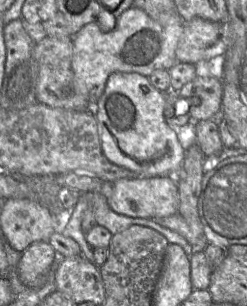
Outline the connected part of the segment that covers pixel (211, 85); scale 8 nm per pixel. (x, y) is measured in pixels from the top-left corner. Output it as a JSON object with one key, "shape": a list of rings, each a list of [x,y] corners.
{"shape":[[[196,77],[178,91],[180,98],[199,98],[199,105],[189,106],[188,113],[195,121],[218,120],[222,110],[222,80],[215,77]]]}

